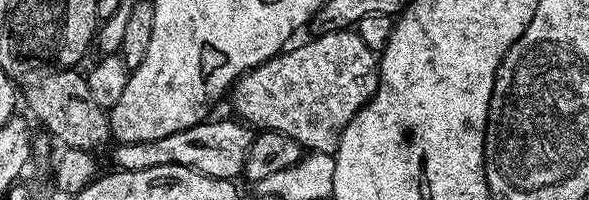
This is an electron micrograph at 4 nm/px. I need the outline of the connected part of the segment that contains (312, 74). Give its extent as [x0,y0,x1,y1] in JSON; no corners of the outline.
[228,29,379,155]

